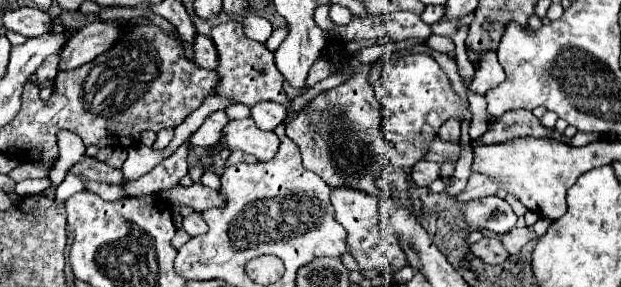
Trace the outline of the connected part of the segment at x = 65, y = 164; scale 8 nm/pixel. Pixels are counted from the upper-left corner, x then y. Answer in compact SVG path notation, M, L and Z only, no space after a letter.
M59 132L59 152L61 152L61 156L59 156L59 160L53 166L51 176L49 176L53 186L59 186L65 180L71 166L85 158L85 146L77 134Z

